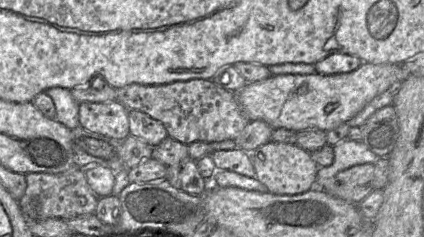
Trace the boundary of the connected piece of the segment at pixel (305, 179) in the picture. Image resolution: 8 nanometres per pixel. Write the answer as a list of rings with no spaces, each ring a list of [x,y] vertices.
[[[270,140],[254,151],[247,152],[251,154],[251,161],[256,174],[255,178],[267,187],[269,193],[277,195],[301,194],[315,187],[319,166],[312,159],[310,152],[297,144]]]

